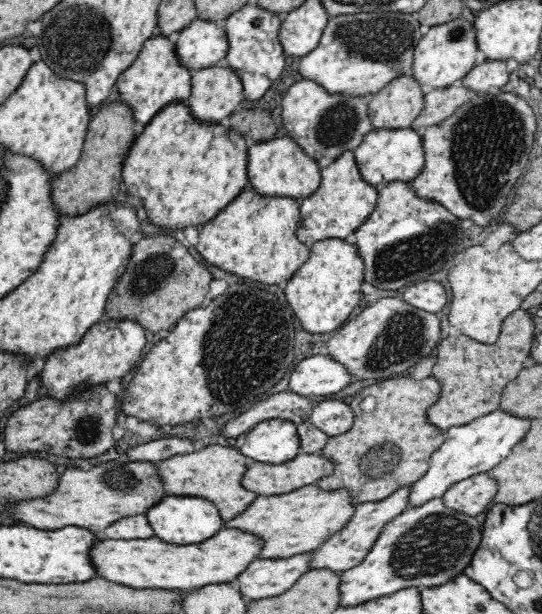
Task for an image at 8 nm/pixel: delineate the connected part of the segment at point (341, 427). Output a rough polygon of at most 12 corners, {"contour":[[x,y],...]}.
{"contour":[[324,400],[309,421],[328,436],[351,430],[349,404]]}

